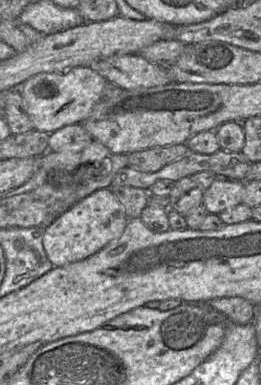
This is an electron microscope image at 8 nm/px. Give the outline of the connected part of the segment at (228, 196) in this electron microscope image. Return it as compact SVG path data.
M218 178L205 189L203 204L209 213L218 215L241 204L244 193L244 181Z

